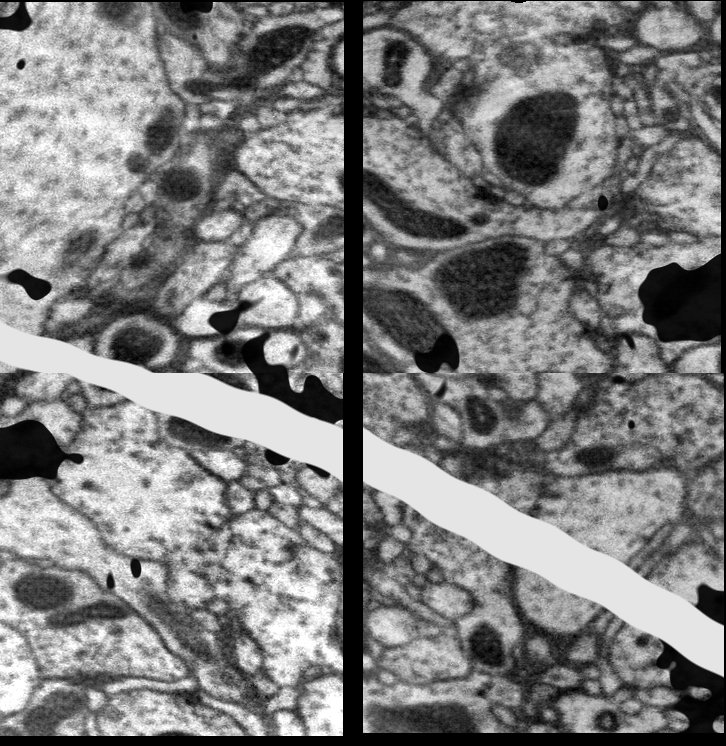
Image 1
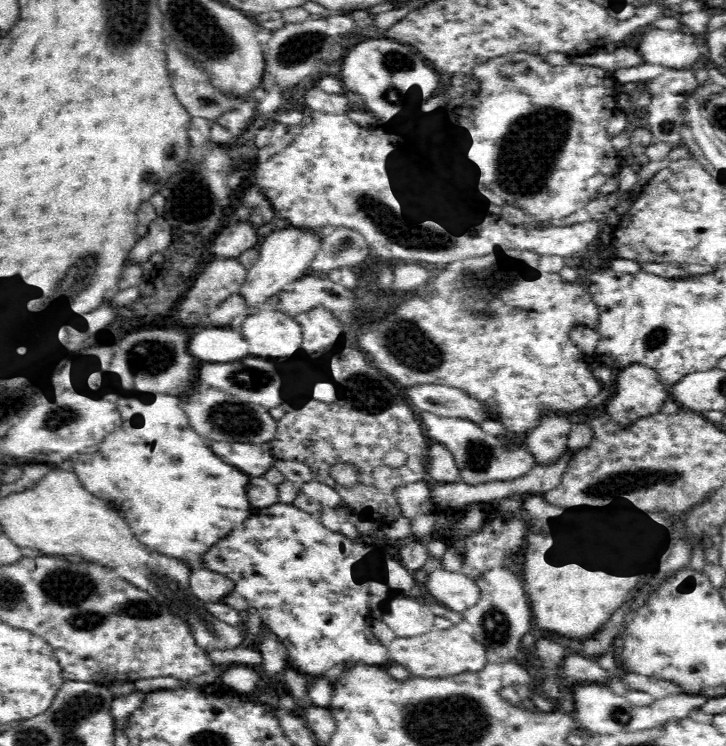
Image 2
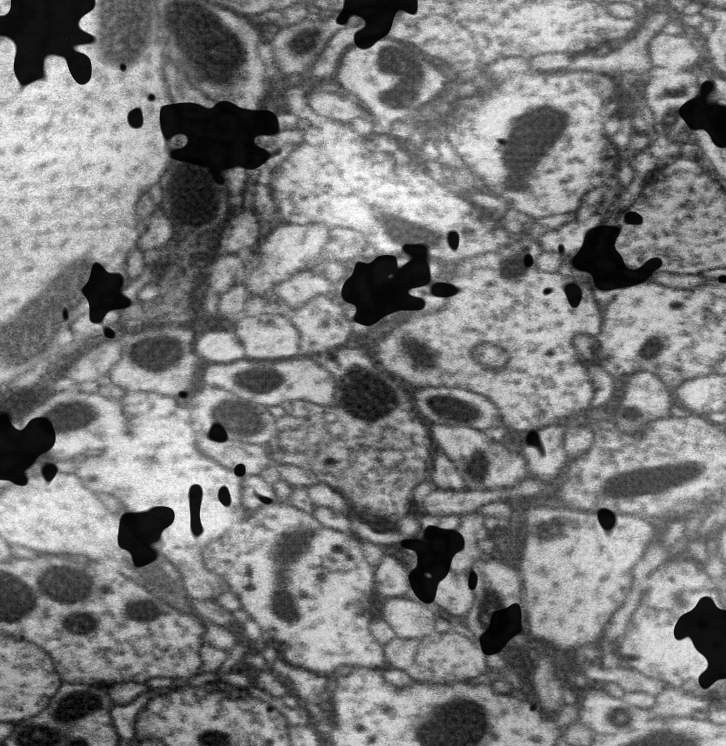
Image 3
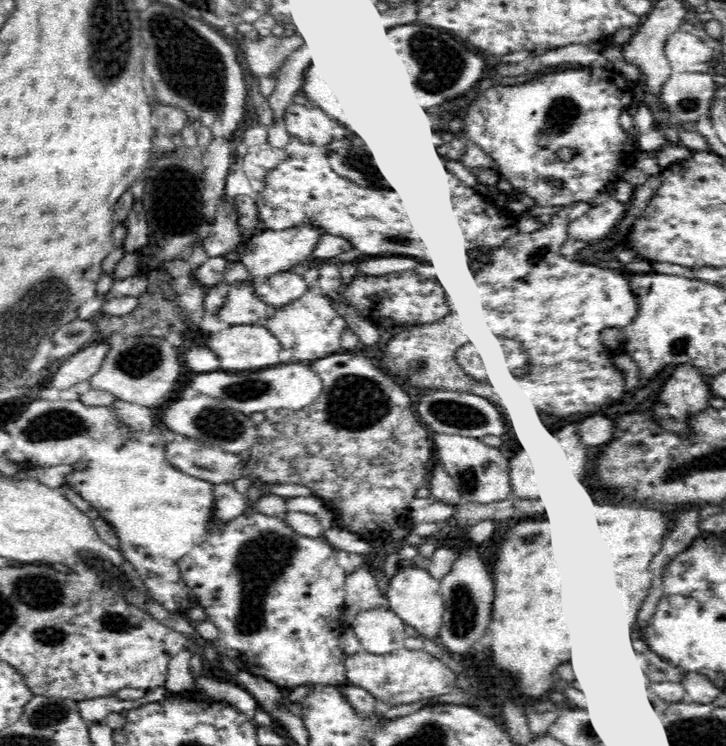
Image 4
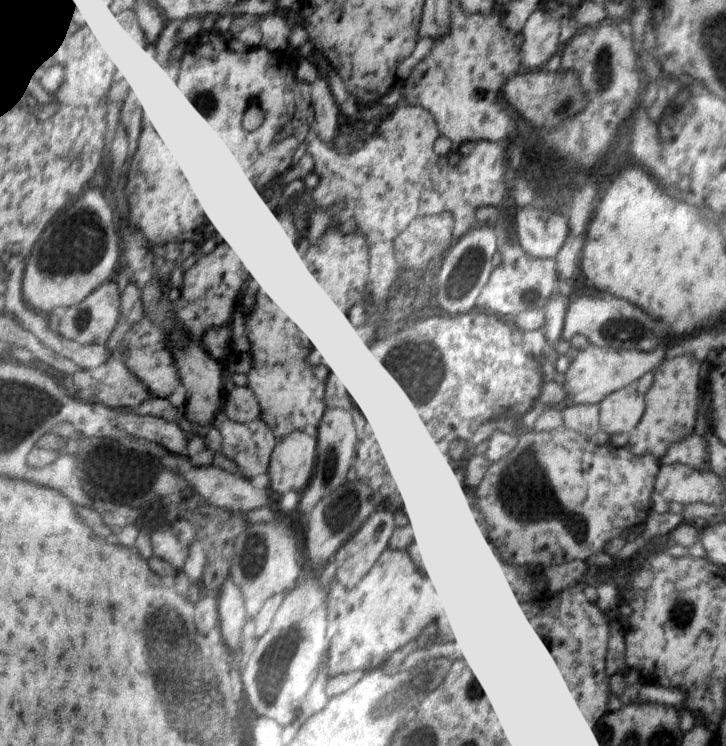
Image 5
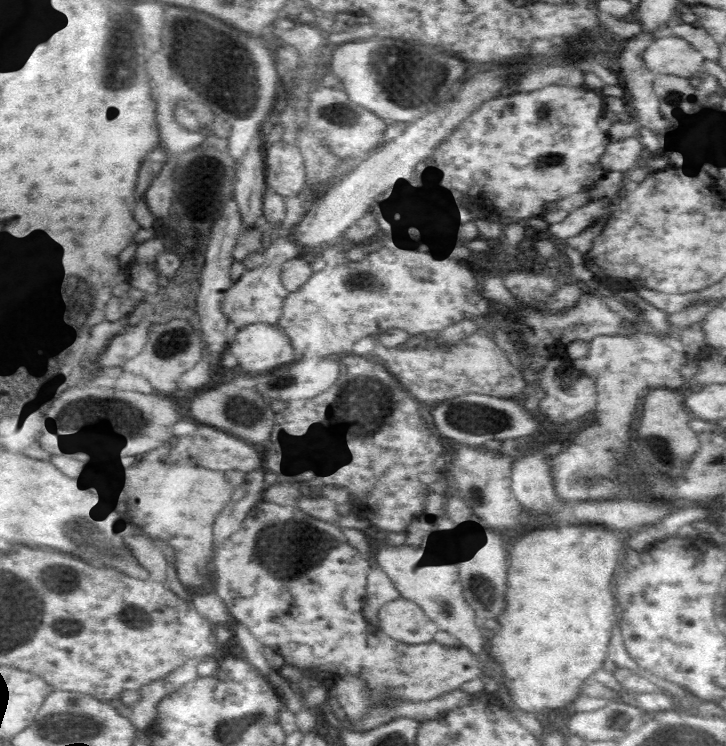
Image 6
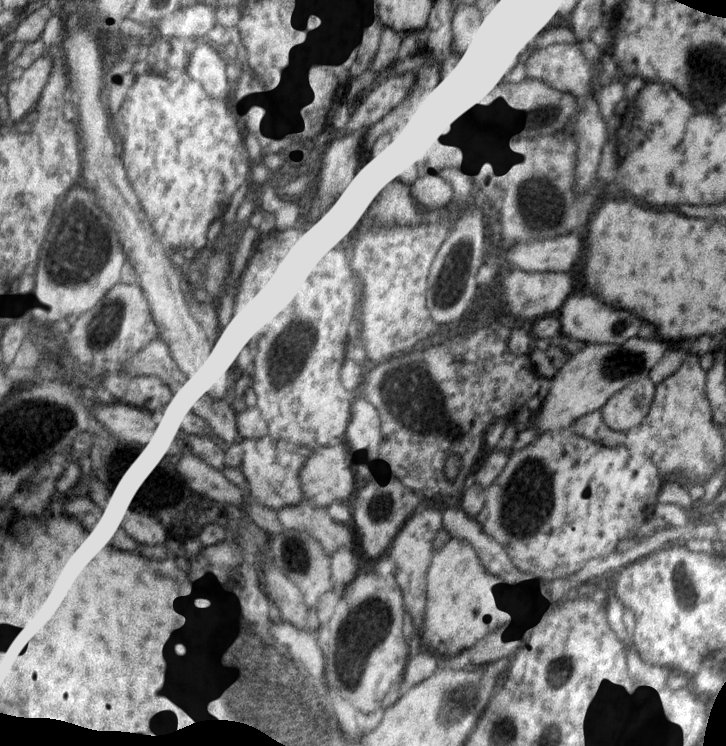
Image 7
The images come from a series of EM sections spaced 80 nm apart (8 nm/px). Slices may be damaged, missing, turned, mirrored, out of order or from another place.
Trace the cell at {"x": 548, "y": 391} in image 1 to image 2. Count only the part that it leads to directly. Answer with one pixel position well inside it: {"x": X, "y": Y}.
{"x": 549, "y": 441}

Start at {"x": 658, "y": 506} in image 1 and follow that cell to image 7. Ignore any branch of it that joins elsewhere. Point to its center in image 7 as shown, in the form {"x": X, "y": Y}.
{"x": 682, "y": 272}

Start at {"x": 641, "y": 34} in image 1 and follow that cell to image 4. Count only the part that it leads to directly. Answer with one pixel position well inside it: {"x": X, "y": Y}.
{"x": 680, "y": 48}

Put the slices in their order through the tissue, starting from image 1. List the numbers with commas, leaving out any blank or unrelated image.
1, 2, 3, 4, 5, 6, 7

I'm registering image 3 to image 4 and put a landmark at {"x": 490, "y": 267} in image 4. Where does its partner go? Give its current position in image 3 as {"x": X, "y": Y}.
{"x": 474, "y": 274}

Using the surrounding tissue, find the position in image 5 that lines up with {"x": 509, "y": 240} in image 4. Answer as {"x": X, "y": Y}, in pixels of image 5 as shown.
{"x": 314, "y": 196}

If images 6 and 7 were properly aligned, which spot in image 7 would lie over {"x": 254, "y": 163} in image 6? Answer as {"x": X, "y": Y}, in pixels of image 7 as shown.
{"x": 125, "y": 420}

